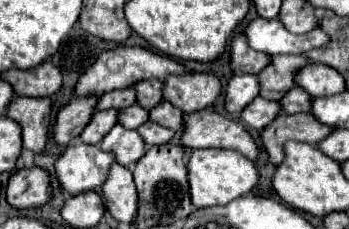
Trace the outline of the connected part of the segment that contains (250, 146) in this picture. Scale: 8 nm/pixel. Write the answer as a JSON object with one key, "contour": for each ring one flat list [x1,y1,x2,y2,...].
{"contour":[[211,109,185,115,183,125,183,139,181,143,187,149,235,149,249,157,251,161,257,159,259,147,243,123,227,119]]}

